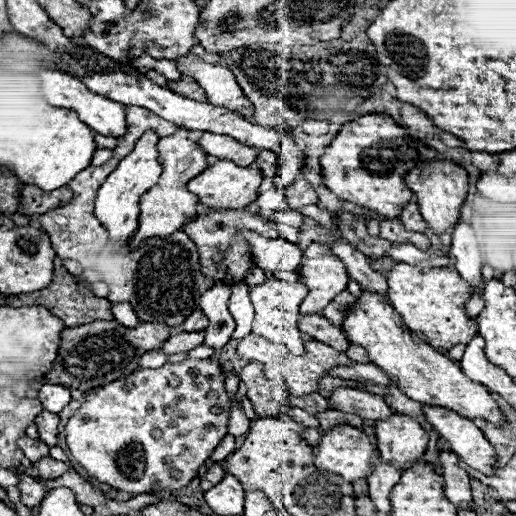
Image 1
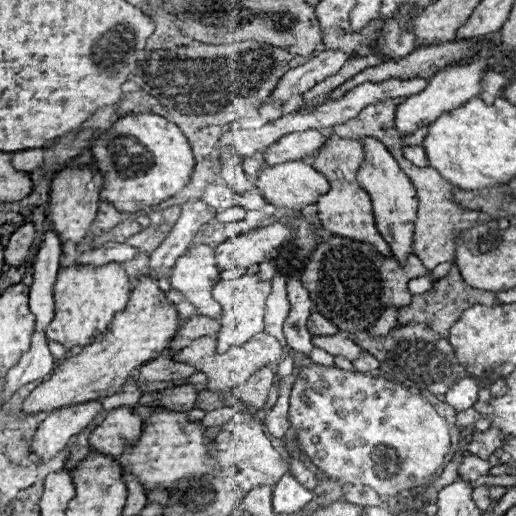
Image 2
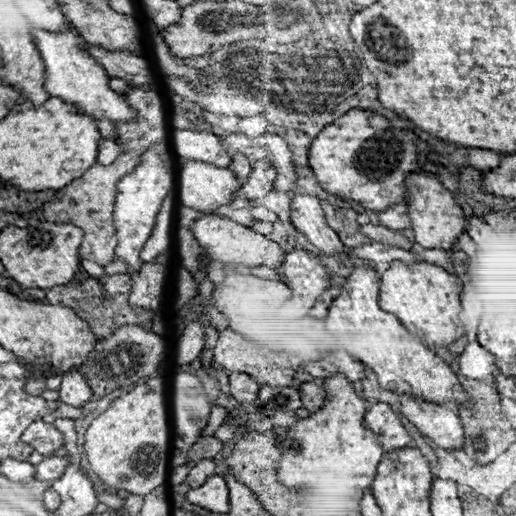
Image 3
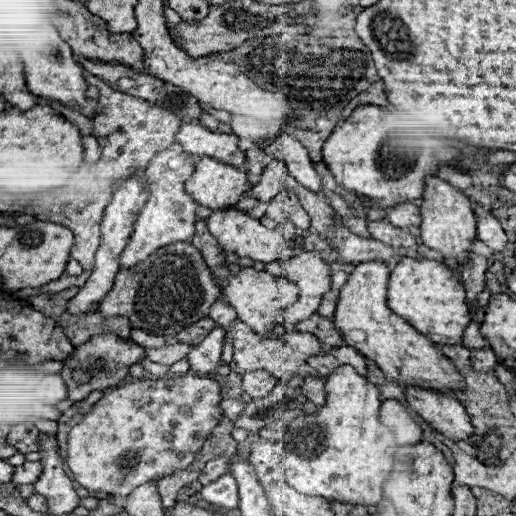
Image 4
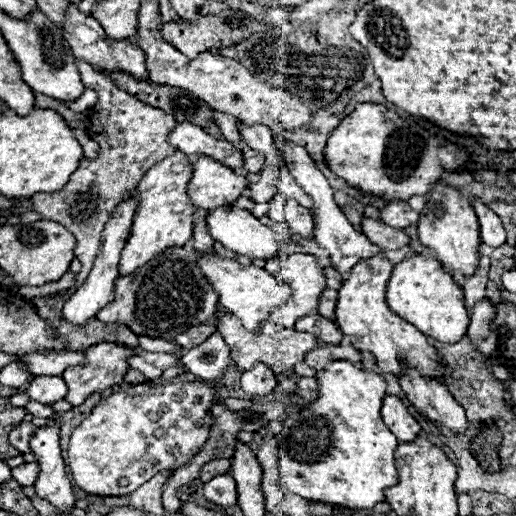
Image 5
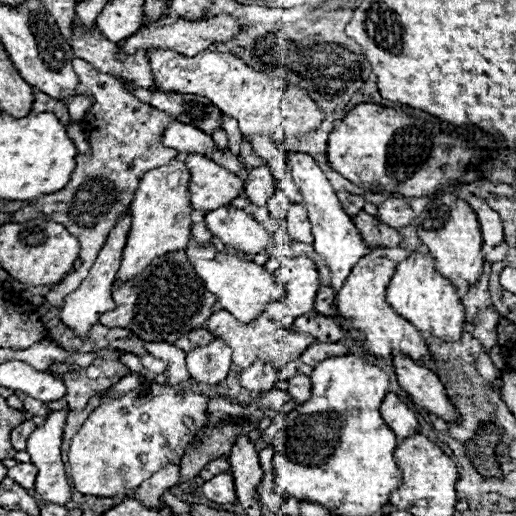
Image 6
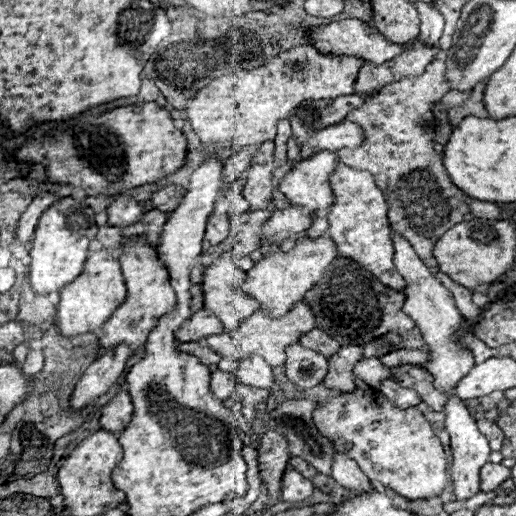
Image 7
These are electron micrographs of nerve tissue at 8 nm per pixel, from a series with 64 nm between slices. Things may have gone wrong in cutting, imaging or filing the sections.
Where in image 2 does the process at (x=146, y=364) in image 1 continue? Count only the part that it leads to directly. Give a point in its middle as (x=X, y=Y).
(x=366, y=364)

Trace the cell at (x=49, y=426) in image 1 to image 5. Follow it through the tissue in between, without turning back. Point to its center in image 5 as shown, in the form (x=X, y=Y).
(x=36, y=409)

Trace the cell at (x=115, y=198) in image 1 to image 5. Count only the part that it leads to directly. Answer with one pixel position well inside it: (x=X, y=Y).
(x=87, y=302)

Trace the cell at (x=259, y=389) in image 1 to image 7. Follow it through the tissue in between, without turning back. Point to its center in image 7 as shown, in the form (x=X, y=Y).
(x=253, y=372)

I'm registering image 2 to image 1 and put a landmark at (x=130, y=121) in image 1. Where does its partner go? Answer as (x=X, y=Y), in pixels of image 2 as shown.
(x=385, y=121)

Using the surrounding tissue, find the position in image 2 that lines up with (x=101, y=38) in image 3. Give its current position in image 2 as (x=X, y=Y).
(x=436, y=40)

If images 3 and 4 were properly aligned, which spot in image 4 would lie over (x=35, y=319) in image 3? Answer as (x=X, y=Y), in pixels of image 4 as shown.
(x=13, y=321)

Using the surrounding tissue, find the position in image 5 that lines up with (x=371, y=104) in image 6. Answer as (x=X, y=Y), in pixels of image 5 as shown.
(x=371, y=104)

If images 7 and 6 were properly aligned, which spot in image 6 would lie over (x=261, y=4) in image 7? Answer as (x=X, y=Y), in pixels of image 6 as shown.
(x=254, y=4)

